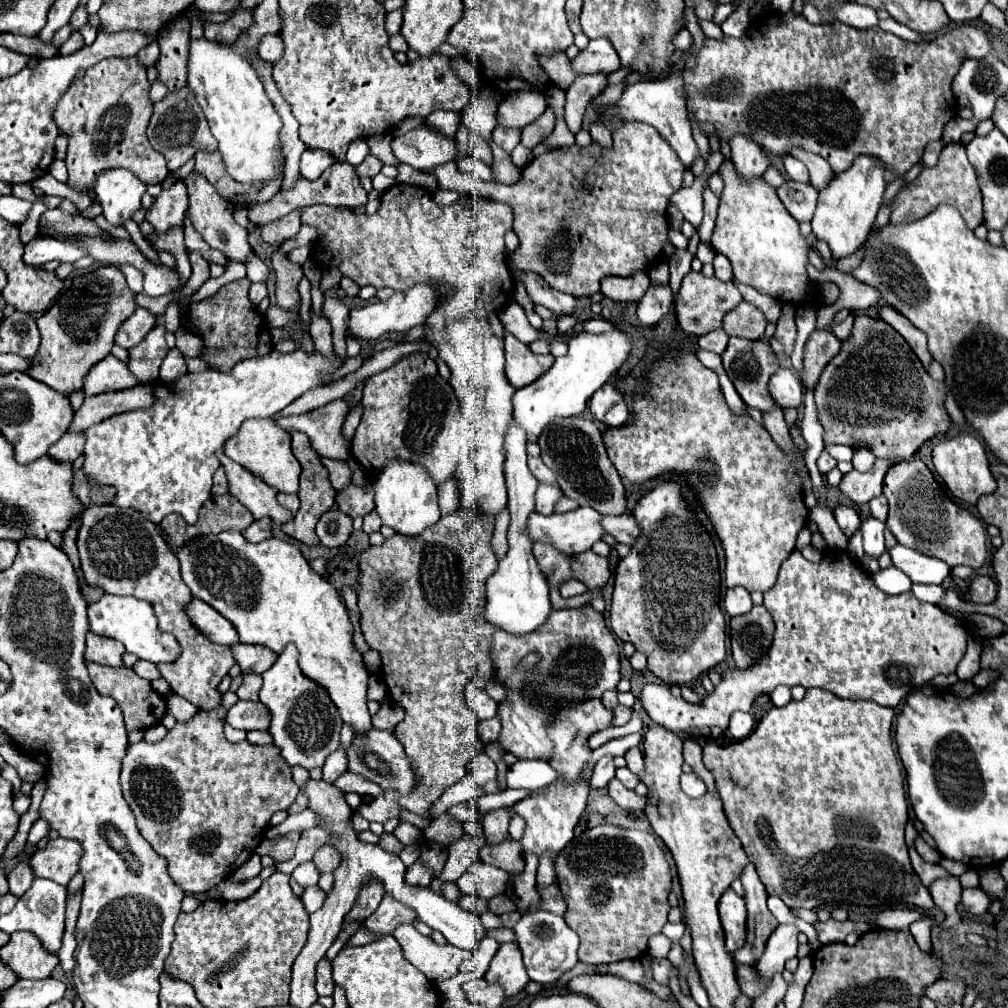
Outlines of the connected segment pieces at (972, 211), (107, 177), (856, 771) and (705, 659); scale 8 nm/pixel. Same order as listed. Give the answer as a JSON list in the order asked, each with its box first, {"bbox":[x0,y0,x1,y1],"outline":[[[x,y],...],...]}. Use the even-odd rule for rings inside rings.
[{"bbox":[890,143,982,229],"outline":[[[952,143],[946,145],[940,153],[940,159],[936,163],[936,167],[930,169],[922,169],[922,173],[908,183],[906,187],[902,187],[898,191],[898,195],[892,201],[892,213],[890,213],[890,223],[892,225],[900,225],[900,223],[910,223],[916,219],[922,219],[924,215],[932,213],[938,205],[952,205],[960,211],[962,219],[966,221],[968,229],[974,229],[978,225],[982,225],[982,195],[978,189],[978,181],[976,181],[976,173],[972,169],[972,165],[968,163],[966,157],[966,149],[962,143]]]},{"bbox":[94,167,146,225],"outline":[[[122,167],[104,169],[94,183],[94,191],[100,197],[104,217],[110,225],[122,225],[130,219],[136,209],[140,209],[140,199],[146,193],[146,185],[132,175],[132,171]]]},{"bbox":[702,689,934,911],"outline":[[[808,689],[802,701],[770,709],[746,739],[724,747],[716,743],[704,747],[702,761],[714,775],[726,819],[752,859],[768,895],[782,897],[790,907],[822,907],[826,911],[848,905],[888,907],[888,901],[892,907],[914,905],[924,911],[934,907],[920,877],[914,881],[908,849],[904,851],[908,813],[904,781],[892,749],[892,719],[894,711],[874,701],[844,701],[828,691]],[[904,857],[906,899],[902,899]]]},{"bbox":[610,481,726,685],"outline":[[[672,481],[658,485],[654,491],[644,495],[634,509],[634,517],[640,525],[640,537],[632,545],[632,553],[620,559],[616,567],[610,623],[618,639],[630,641],[636,651],[648,659],[648,671],[668,685],[690,685],[700,675],[716,667],[724,655],[724,629],[726,619],[718,605],[720,573],[716,547],[706,529],[696,521],[694,513],[682,501],[680,487]]]}]

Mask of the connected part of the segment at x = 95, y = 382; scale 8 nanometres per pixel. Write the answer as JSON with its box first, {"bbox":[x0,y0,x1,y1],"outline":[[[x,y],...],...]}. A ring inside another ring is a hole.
{"bbox":[86,355,138,395],"outline":[[[108,355],[92,371],[88,373],[86,379],[86,395],[96,395],[96,393],[108,393],[108,391],[122,391],[136,387],[138,379],[130,373],[126,363],[118,361],[114,355]]]}

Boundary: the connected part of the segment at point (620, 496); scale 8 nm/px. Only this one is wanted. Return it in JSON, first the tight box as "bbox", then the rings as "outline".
{"bbox":[538,417,626,515],"outline":[[[582,417],[554,419],[538,437],[540,457],[554,471],[562,493],[576,499],[580,507],[592,507],[602,515],[622,515],[626,511],[626,495],[616,467],[606,455],[602,431],[594,421]]]}

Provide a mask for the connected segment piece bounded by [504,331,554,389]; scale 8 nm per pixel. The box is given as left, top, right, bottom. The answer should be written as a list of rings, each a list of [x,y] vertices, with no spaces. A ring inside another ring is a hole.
[[[506,331],[504,343],[506,343],[506,377],[516,389],[534,383],[554,363],[552,355],[534,355],[528,345],[520,343],[514,335]]]

